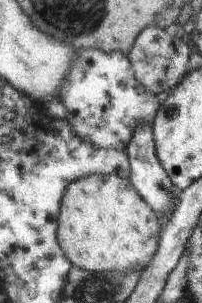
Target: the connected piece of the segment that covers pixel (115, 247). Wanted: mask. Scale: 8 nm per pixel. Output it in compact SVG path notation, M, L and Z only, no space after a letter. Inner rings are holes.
M90 174L70 183L70 193L66 193L66 201L62 204L62 229L57 229L57 240L62 241L65 256L74 261L74 266L89 272L134 272L142 271L152 263L156 255L156 245L160 226L156 212L137 192L137 188L129 178L117 175Z

